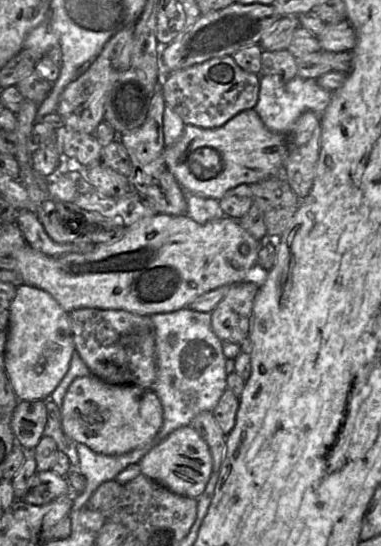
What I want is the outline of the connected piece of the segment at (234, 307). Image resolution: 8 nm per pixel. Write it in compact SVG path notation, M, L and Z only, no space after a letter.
M254 281L231 285L225 297L210 313L212 330L222 342L247 344L259 287Z

